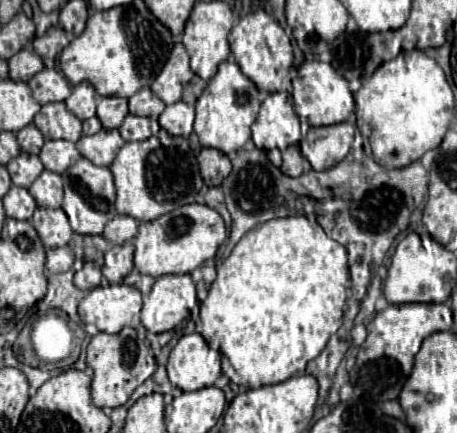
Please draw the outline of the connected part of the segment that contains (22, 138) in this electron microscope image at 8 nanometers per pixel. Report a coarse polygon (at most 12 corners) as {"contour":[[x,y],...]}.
{"contour":[[26,125],[16,139],[24,153],[38,155],[44,137],[36,125]]}

